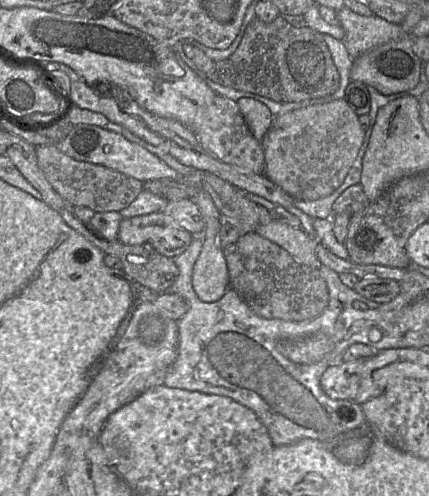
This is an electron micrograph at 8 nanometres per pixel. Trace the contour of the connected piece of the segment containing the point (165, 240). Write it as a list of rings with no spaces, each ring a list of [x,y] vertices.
[[[163,212],[123,218],[118,241],[127,245],[150,244],[159,254],[174,258],[184,252],[193,235]]]

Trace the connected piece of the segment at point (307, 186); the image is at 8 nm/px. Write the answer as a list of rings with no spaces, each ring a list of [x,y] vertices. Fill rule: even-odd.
[[[337,98],[324,104],[312,104],[274,117],[271,128],[261,140],[264,152],[263,173],[292,198],[313,201],[332,194],[346,178],[362,146],[365,131],[358,115],[344,98]]]

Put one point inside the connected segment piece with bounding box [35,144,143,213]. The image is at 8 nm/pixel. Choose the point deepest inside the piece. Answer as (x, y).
(97, 187)

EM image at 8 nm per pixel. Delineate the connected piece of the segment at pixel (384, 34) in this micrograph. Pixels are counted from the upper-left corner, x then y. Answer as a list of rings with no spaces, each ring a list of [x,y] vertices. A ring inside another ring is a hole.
[[[344,6],[337,11],[337,17],[345,32],[342,42],[352,59],[373,47],[407,37],[400,24],[374,14],[363,16]]]

